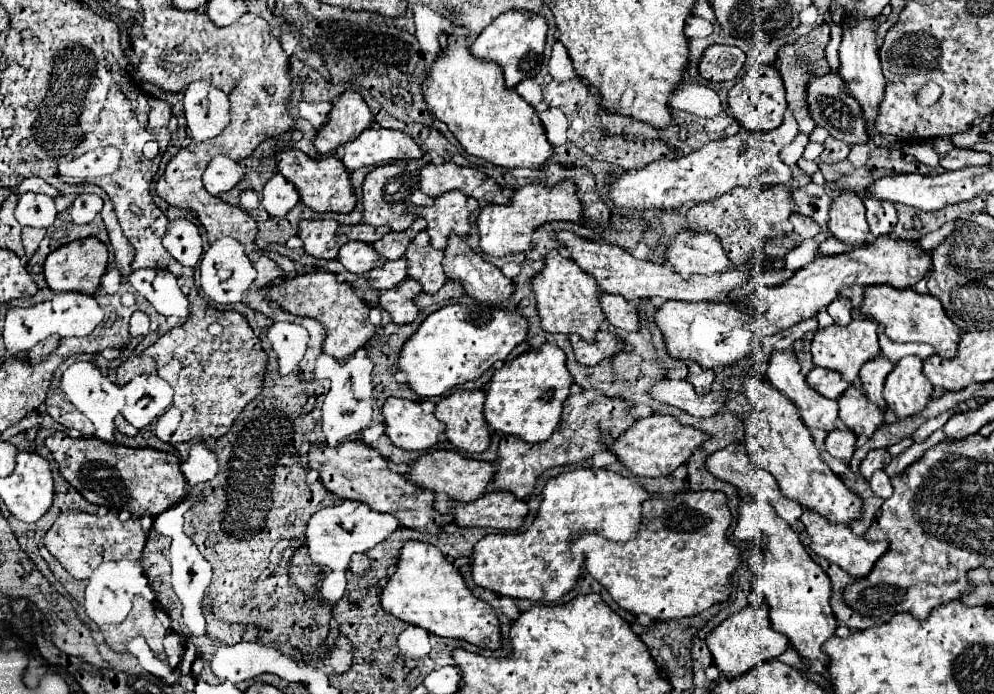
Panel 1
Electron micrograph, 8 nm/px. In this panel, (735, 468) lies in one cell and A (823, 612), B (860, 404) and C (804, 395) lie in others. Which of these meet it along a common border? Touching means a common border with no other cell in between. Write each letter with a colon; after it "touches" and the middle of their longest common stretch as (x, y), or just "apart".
A: touches (783, 518)
B: apart
C: apart

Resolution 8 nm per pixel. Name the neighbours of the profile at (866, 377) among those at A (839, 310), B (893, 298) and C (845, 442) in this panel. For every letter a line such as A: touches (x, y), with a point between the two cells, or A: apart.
A: apart
B: apart
C: apart

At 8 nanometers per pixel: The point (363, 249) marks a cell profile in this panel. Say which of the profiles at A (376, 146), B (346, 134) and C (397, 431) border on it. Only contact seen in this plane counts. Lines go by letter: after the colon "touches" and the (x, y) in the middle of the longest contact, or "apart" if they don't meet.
A: apart
B: apart
C: apart

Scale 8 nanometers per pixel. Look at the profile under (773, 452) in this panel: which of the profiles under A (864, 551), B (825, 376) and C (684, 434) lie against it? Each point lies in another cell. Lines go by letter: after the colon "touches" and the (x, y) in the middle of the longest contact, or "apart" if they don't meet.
A: touches (826, 517)
B: apart
C: apart

